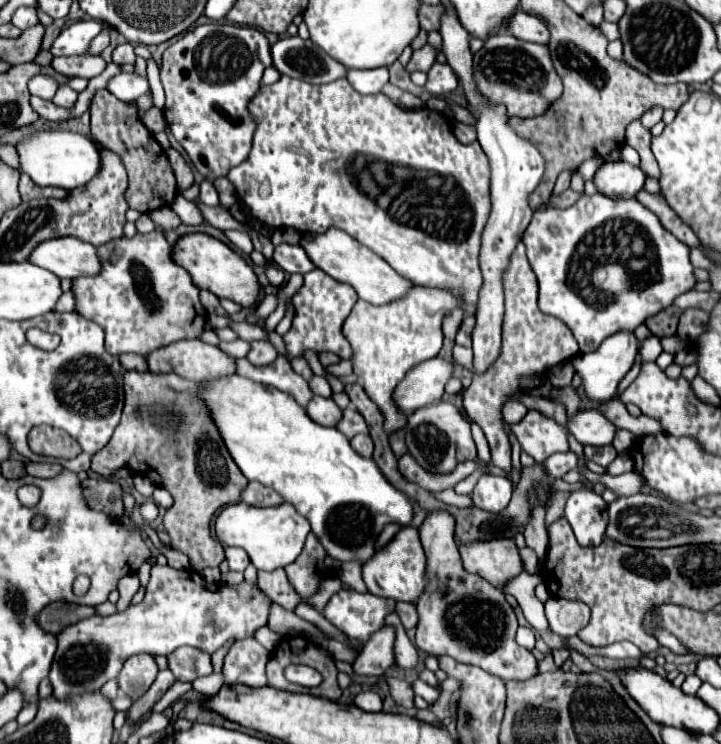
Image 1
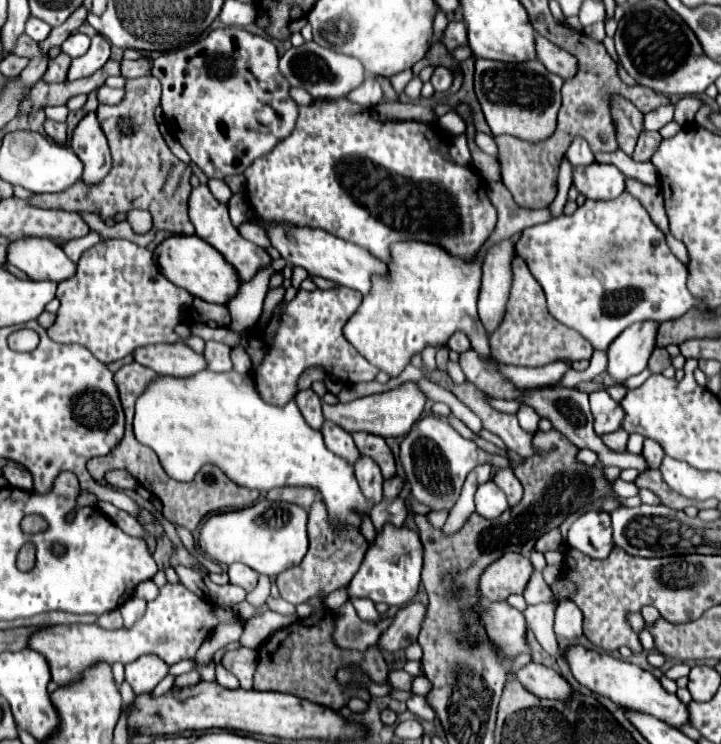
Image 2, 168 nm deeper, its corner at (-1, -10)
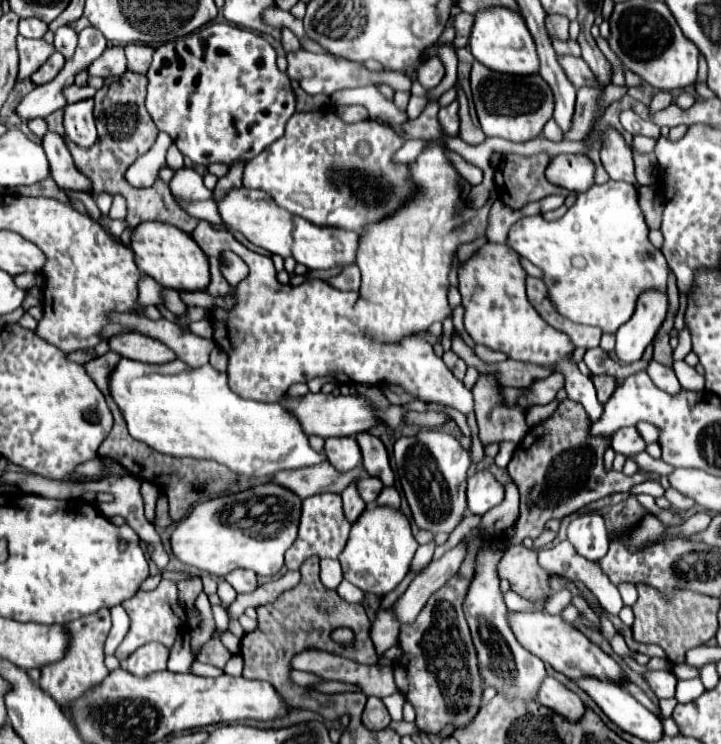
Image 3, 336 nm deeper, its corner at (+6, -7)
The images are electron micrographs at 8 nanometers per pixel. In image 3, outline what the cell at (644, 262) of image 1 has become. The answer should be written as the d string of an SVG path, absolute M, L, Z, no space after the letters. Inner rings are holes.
M607 181L595 185L589 193L581 193L569 211L557 221L545 221L541 215L523 217L509 231L509 247L529 259L543 271L543 281L549 291L549 299L559 315L569 321L599 327L603 333L615 333L627 323L637 307L637 299L643 291L655 289L667 293L669 265L661 249L649 241L649 227L637 203L637 191L623 181Z

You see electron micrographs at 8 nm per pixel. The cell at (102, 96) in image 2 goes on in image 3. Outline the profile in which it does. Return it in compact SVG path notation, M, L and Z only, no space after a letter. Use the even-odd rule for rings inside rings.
M71 85L65 89L65 97L69 103L77 103L77 101L85 101L85 99L91 99L93 95L97 93L97 89L85 85L85 87L77 87L77 85Z

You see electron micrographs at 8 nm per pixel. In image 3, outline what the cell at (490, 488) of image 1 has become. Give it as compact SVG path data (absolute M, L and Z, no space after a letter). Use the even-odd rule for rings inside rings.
M477 471L467 483L467 503L473 515L485 515L503 501L501 483L489 471Z

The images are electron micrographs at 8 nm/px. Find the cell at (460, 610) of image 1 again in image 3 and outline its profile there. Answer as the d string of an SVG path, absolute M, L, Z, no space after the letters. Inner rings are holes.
M555 677L543 679L543 683L537 691L537 701L557 713L563 713L563 717L567 717L569 721L577 721L577 717L581 717L585 711L585 705L579 699L579 695L569 691Z

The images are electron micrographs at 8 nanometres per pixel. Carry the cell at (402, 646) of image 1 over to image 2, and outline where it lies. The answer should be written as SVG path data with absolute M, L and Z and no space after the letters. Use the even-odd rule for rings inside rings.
M360 598L360 600L352 602L352 606L354 606L354 610L358 612L358 616L362 620L366 620L366 622L380 622L380 614L378 614L378 610L376 610L376 606L374 606L372 600Z

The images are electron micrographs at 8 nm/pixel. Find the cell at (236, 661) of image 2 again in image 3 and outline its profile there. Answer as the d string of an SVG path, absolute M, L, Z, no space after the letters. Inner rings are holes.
M211 639L211 641L207 641L207 643L201 647L201 651L199 651L199 655L197 655L197 661L209 663L209 665L213 665L213 667L223 669L225 663L231 659L231 655L233 655L233 653L231 653L219 639Z

